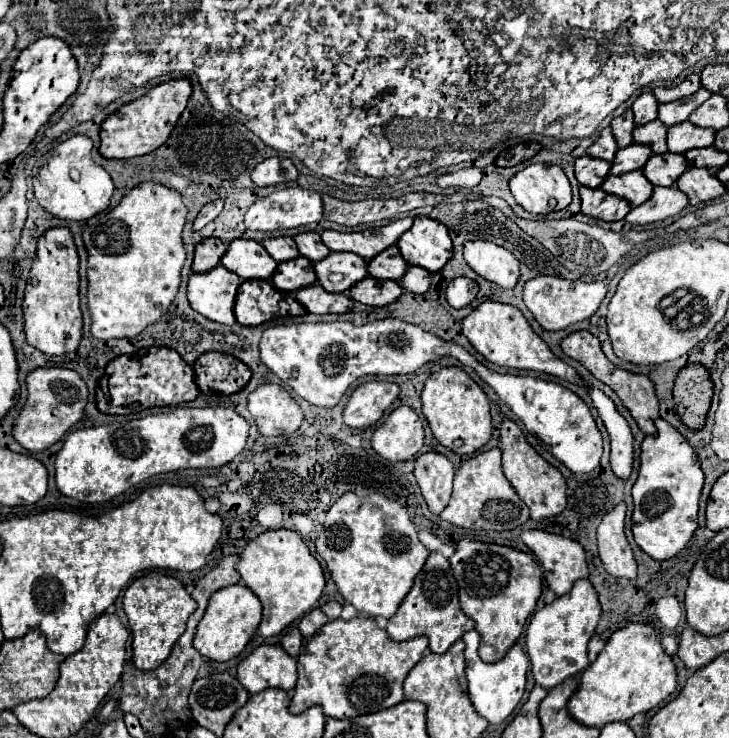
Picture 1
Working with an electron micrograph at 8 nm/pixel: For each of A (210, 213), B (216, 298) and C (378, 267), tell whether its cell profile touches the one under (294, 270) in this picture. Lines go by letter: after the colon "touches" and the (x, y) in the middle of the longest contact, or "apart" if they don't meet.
A: apart
B: apart
C: apart

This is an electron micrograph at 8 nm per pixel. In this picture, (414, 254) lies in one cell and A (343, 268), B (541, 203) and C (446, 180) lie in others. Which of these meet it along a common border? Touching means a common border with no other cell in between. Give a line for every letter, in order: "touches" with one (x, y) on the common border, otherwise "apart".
A: apart
B: apart
C: apart

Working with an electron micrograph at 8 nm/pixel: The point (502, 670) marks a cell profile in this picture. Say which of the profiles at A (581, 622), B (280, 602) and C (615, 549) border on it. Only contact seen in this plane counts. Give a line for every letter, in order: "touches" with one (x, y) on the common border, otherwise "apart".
A: touches (528, 656)
B: apart
C: apart

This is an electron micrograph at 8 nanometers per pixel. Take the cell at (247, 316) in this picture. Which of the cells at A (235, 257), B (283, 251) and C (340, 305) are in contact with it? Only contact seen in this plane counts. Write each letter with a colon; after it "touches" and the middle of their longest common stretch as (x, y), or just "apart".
A: touches (256, 278)
B: apart
C: touches (299, 302)

